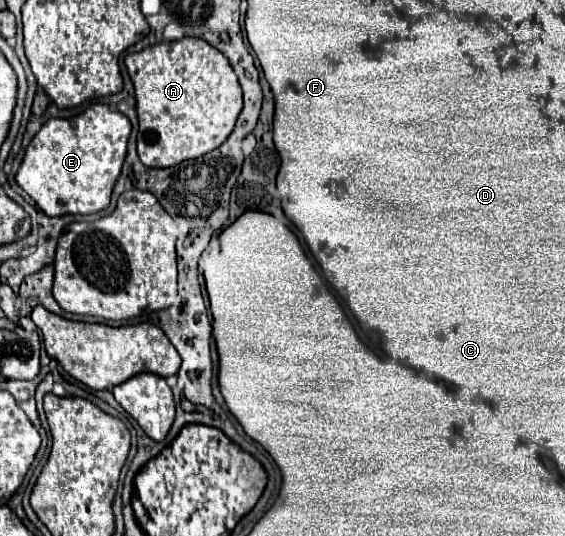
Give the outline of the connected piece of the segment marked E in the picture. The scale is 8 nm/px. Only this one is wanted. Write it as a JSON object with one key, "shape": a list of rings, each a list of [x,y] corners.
{"shape":[[[102,103],[90,105],[74,119],[50,119],[32,139],[32,149],[28,145],[16,181],[50,217],[98,213],[110,205],[130,131],[128,117]]]}

